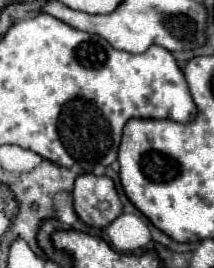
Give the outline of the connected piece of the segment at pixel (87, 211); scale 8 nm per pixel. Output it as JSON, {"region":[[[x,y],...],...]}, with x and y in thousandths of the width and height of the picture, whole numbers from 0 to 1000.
{"region":[[[364,657],[336,701],[336,754],[374,821],[430,851],[495,851],[570,799],[570,754],[505,657]]]}

